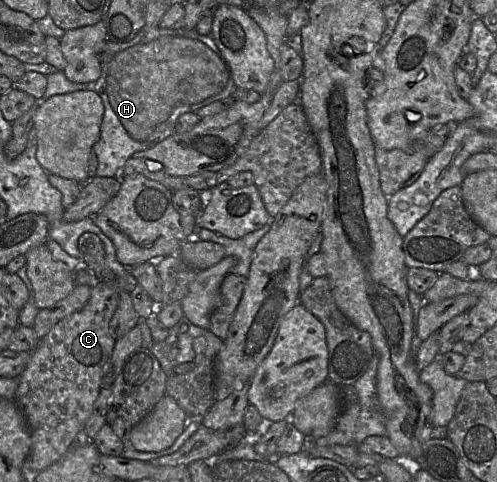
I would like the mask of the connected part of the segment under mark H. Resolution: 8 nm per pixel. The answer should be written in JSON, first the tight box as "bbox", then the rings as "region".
{"bbox":[93,26,238,177],"region":[[[144,26],[129,42],[106,41],[108,56],[102,62],[101,76],[95,84],[95,92],[104,104],[100,139],[93,146],[98,158],[96,177],[119,177],[120,170],[135,152],[151,149],[171,136],[182,114],[197,112],[206,105],[231,96],[238,88],[231,68],[213,37],[200,35],[195,29]]]}

